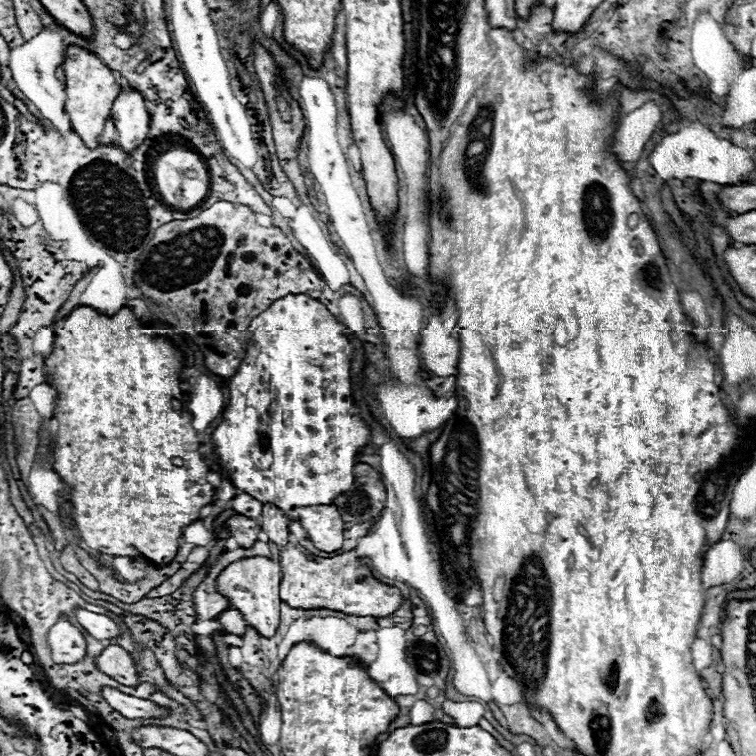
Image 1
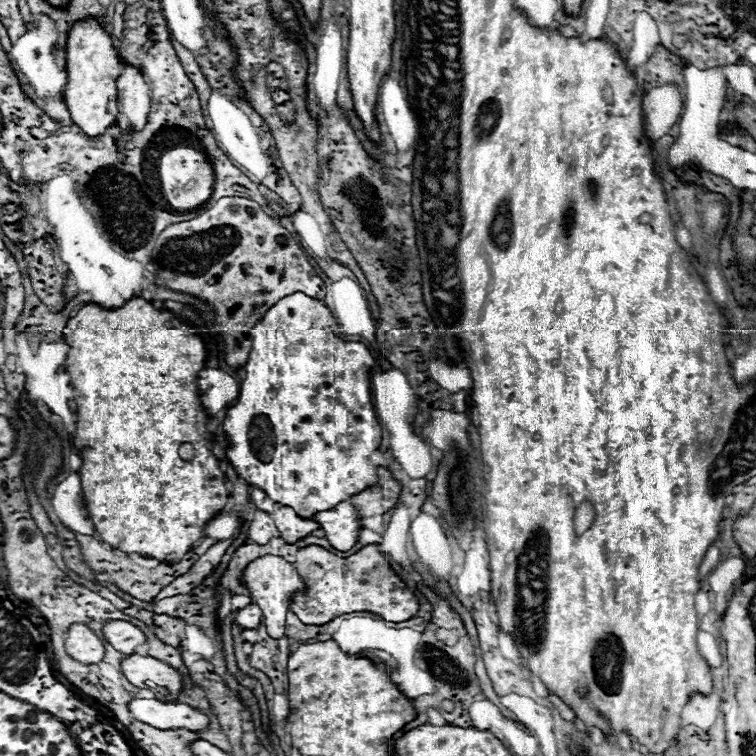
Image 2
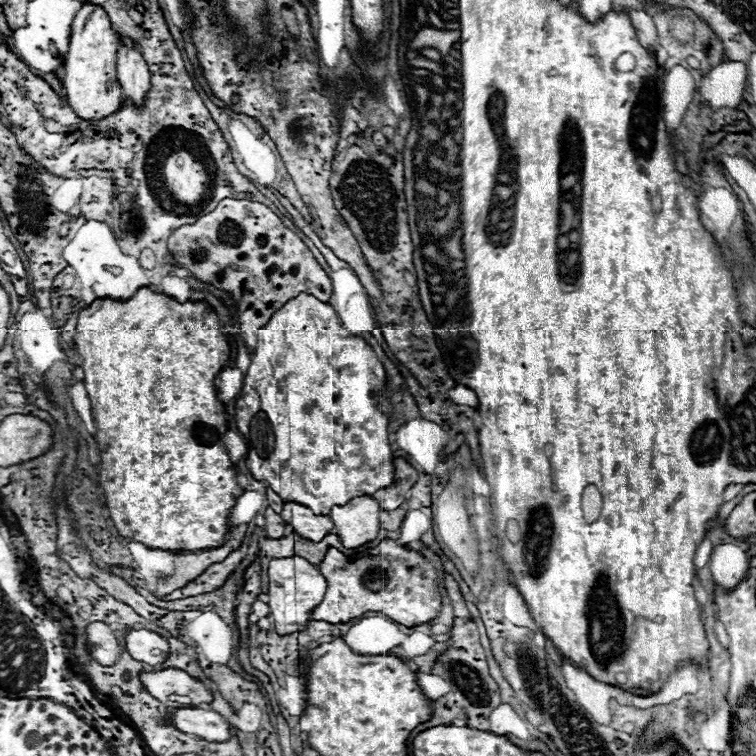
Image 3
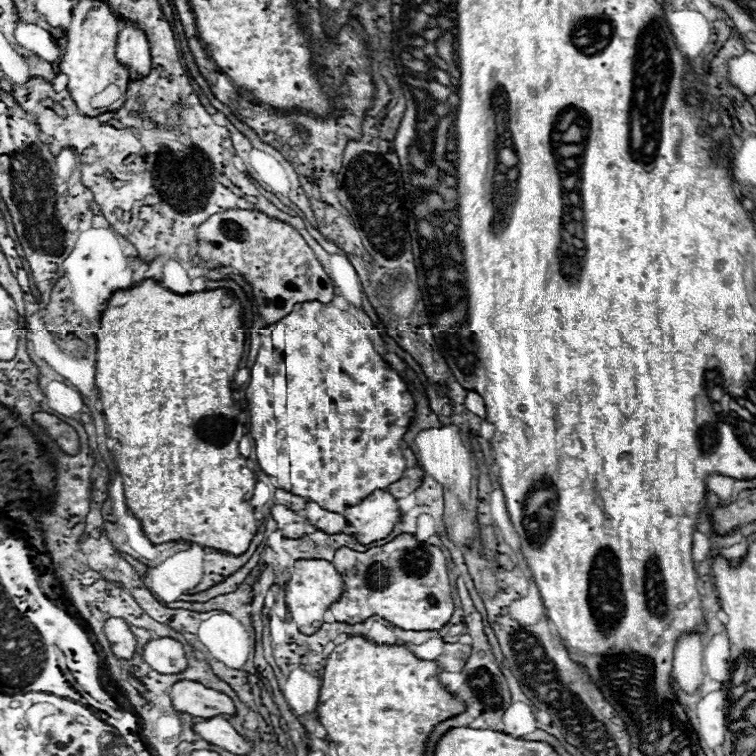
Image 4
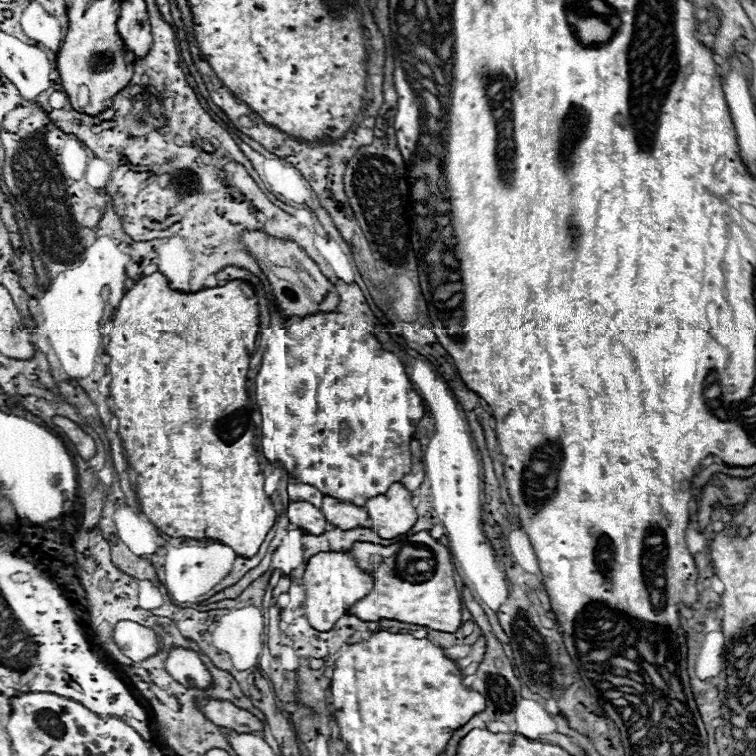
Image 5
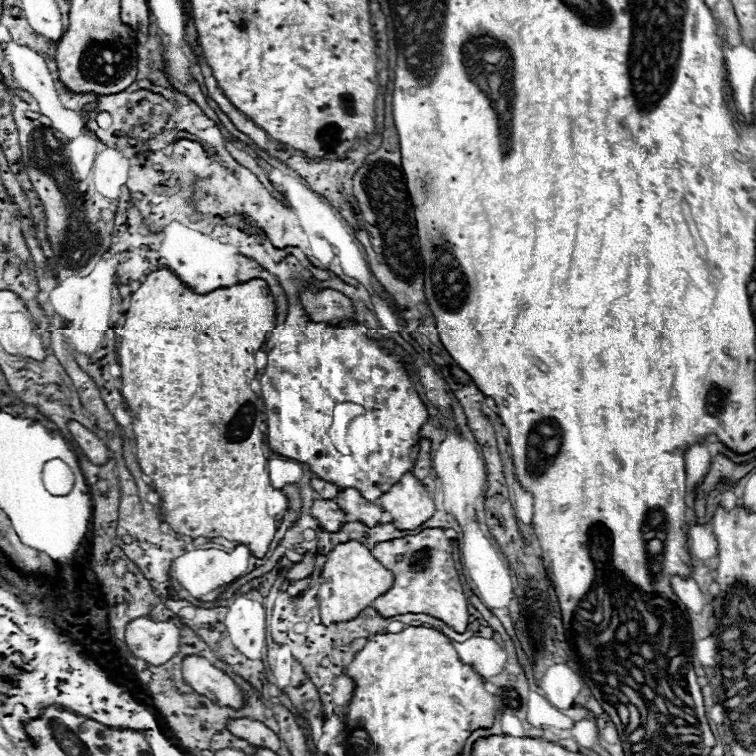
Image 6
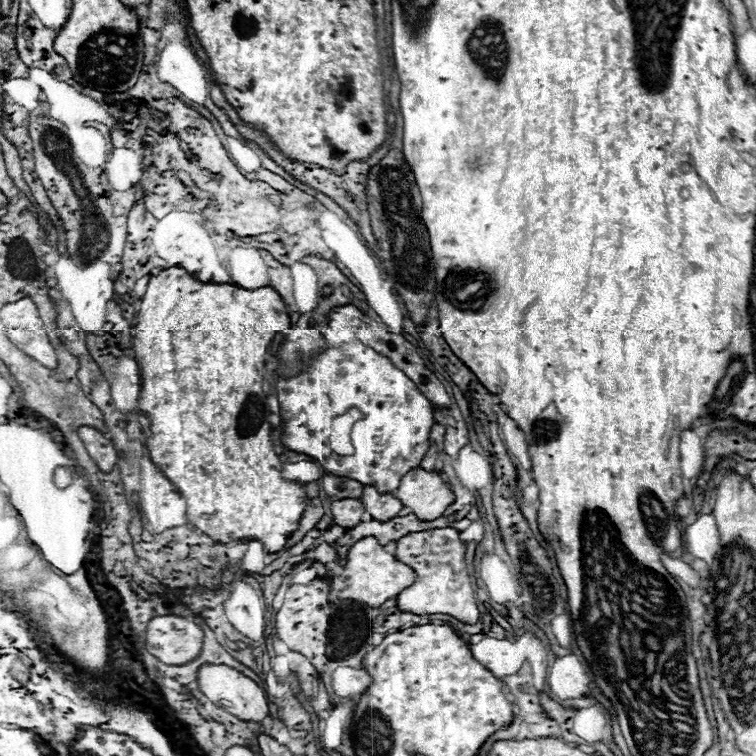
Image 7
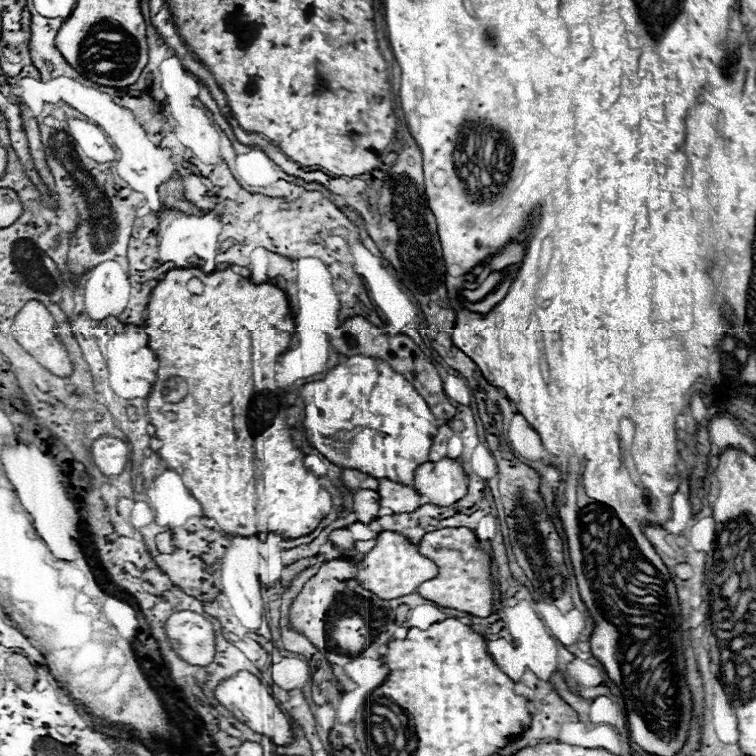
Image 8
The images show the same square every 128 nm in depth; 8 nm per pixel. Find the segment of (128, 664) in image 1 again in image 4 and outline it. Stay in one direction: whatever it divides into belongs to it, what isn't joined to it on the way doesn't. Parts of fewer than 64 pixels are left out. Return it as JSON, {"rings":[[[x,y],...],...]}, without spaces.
{"rings":[[[180,680],[170,688],[172,706],[178,712],[188,712],[192,716],[218,716],[234,714],[232,700],[212,688],[202,686],[200,682]]]}

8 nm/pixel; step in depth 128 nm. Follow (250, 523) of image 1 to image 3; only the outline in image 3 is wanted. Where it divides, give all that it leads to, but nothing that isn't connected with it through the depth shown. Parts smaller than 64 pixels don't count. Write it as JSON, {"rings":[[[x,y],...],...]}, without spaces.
{"rings":[[[272,508],[264,510],[264,520],[266,520],[266,524],[264,524],[266,538],[284,538],[284,536],[292,534],[292,528],[288,528]]]}

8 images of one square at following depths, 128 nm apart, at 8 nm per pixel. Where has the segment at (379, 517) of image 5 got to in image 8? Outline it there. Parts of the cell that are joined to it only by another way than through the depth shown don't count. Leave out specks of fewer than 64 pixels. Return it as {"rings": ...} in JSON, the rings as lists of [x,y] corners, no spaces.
{"rings":[[[444,458],[436,464],[420,464],[414,472],[412,486],[420,494],[422,504],[450,506],[466,496],[466,482],[468,478],[462,466],[452,458]]]}

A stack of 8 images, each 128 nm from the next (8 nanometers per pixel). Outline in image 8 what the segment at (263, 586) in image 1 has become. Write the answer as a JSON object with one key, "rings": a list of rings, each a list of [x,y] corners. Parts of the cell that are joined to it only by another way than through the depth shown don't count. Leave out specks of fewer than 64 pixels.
{"rings":[[[380,532],[376,536],[376,546],[358,562],[356,580],[360,582],[362,588],[370,590],[378,598],[392,600],[392,598],[412,594],[424,580],[430,580],[432,576],[436,576],[436,572],[438,568],[428,558],[418,554],[416,544],[404,540],[394,532]]]}

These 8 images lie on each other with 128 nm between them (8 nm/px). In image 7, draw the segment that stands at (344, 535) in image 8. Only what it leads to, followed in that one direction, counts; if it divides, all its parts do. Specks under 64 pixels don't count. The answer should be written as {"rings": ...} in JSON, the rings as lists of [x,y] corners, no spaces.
{"rings":[[[324,542],[315,548],[314,562],[326,564],[337,561],[338,559],[336,549],[330,543]]]}

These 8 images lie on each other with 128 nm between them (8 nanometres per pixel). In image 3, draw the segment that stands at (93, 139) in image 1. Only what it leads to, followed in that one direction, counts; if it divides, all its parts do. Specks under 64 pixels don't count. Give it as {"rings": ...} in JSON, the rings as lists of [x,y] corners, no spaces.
{"rings":[[[82,4],[72,22],[70,50],[64,64],[62,86],[66,90],[66,100],[82,120],[102,120],[112,116],[122,106],[122,90],[116,78],[116,54],[120,38],[112,30],[106,12],[94,4]]]}

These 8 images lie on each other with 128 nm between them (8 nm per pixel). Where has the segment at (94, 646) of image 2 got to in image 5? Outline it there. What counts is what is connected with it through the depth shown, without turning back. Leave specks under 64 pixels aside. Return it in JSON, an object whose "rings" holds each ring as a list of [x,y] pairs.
{"rings":[[[120,620],[114,626],[114,642],[134,662],[142,662],[160,650],[158,636],[150,628],[132,620]]]}

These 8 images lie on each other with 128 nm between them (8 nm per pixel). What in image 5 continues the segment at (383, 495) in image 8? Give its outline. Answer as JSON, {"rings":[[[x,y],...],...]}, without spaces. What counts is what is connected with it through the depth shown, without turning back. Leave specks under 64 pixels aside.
{"rings":[[[326,496],[322,500],[320,512],[324,514],[324,518],[328,520],[328,524],[340,528],[340,530],[352,530],[352,528],[362,528],[368,520],[368,514],[364,512],[364,508],[360,506],[352,506],[352,504],[340,504],[336,498]]]}

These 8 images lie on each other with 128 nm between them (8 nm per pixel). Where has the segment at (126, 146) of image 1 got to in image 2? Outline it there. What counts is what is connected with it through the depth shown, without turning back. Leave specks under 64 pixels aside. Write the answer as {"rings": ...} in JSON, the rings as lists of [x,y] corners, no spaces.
{"rings":[[[124,64],[124,74],[120,74],[120,80],[116,80],[116,88],[118,112],[124,116],[124,122],[132,132],[140,132],[146,126],[150,112],[150,96],[144,76],[136,68]]]}

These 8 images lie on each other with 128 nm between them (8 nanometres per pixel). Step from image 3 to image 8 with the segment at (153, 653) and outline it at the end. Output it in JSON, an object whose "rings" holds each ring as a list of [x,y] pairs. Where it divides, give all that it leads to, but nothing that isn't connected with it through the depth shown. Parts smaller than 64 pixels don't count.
{"rings":[[[238,672],[238,674],[234,674],[234,676],[224,678],[224,680],[214,688],[214,698],[216,698],[226,710],[230,710],[242,724],[248,724],[254,732],[272,738],[272,742],[276,742],[276,744],[286,744],[286,742],[292,738],[290,724],[288,724],[288,720],[284,718],[284,714],[280,712],[276,700],[270,696],[268,686],[264,686],[262,680],[258,680],[254,674],[250,674],[250,672]]]}

